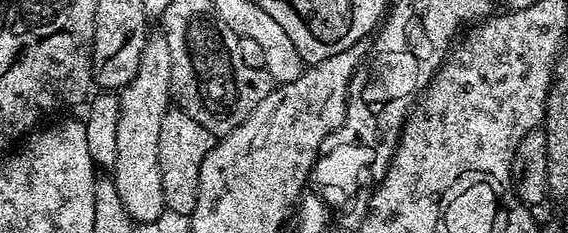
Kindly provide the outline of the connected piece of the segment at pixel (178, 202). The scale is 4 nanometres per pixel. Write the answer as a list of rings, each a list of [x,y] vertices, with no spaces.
[[[176,107],[170,108],[159,123],[157,162],[161,172],[165,204],[172,212],[188,215],[193,211],[197,198],[199,167],[215,144],[214,138],[209,137],[212,137],[210,130],[204,129],[198,121],[191,119],[191,115]]]

